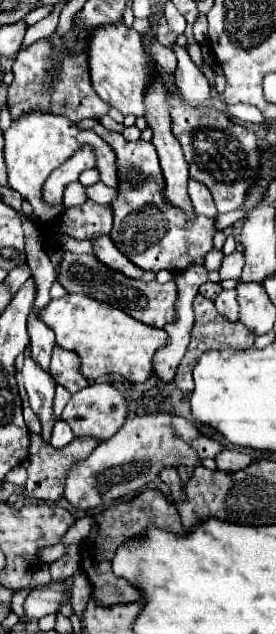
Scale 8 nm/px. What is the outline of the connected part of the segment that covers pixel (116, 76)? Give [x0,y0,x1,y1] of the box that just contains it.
[88,20,146,116]

